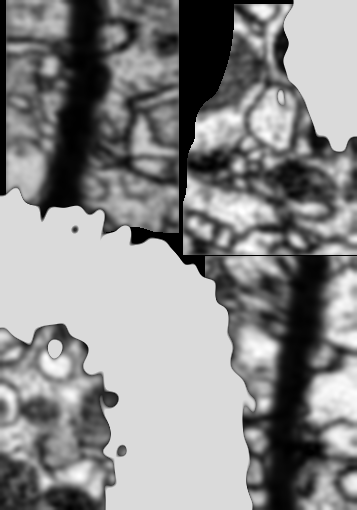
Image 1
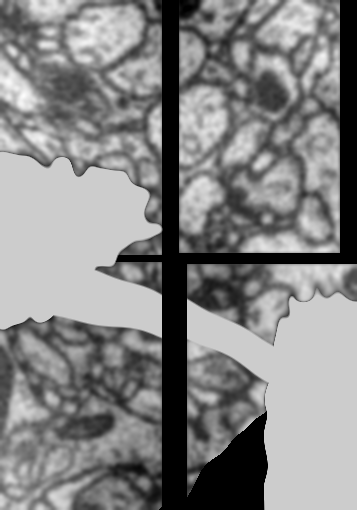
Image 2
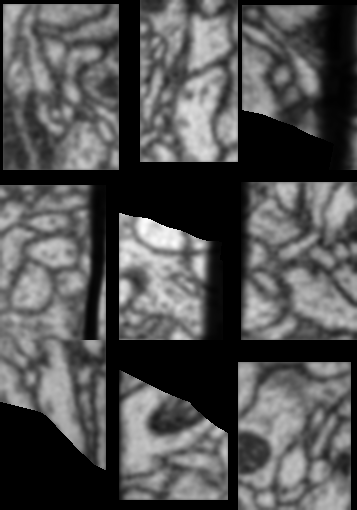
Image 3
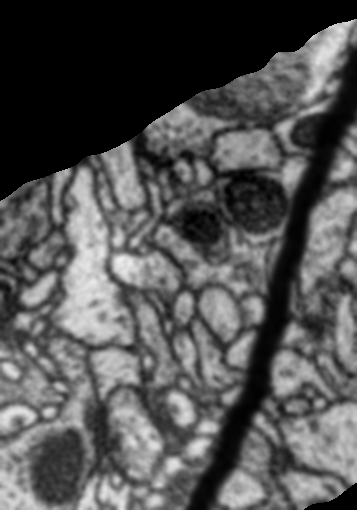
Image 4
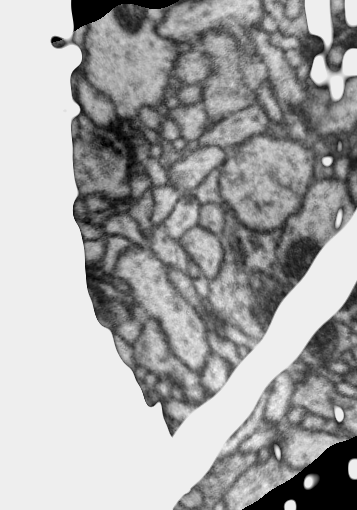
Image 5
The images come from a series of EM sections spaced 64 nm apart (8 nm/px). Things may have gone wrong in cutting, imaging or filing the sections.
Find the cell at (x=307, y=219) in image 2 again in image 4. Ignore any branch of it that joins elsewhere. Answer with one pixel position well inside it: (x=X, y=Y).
(x=347, y=337)

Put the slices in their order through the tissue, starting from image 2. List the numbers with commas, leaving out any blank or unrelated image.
2, 1, 5, 3, 4

